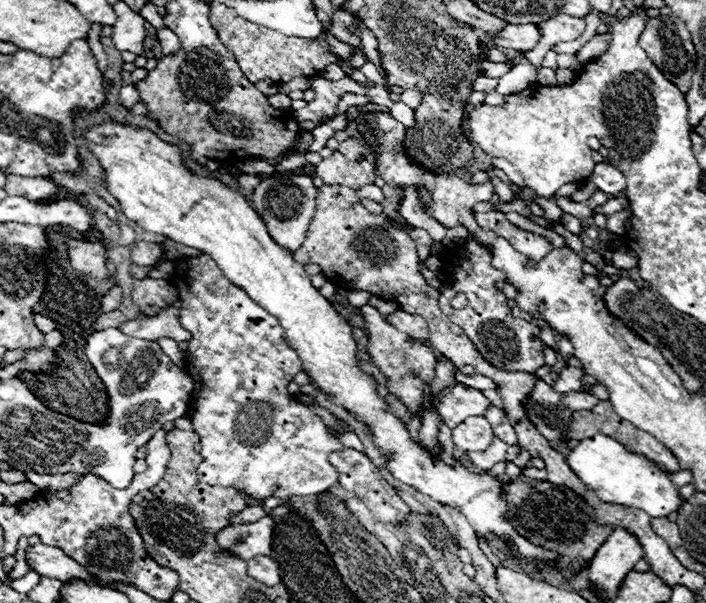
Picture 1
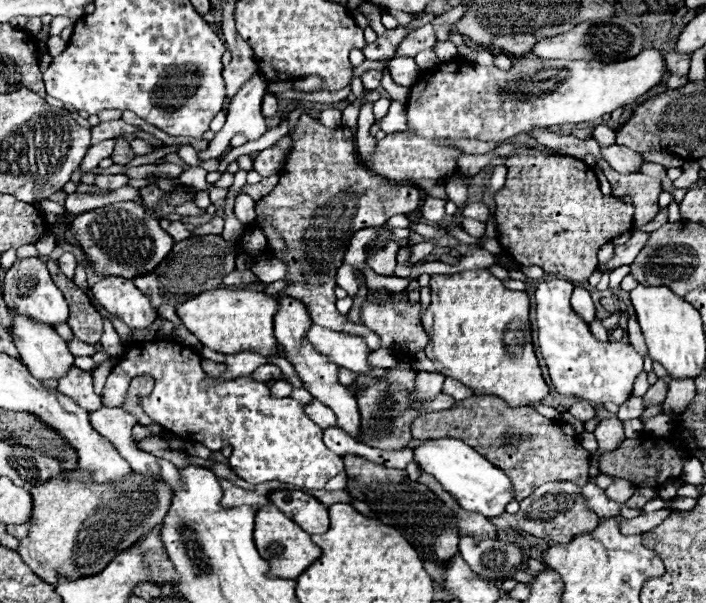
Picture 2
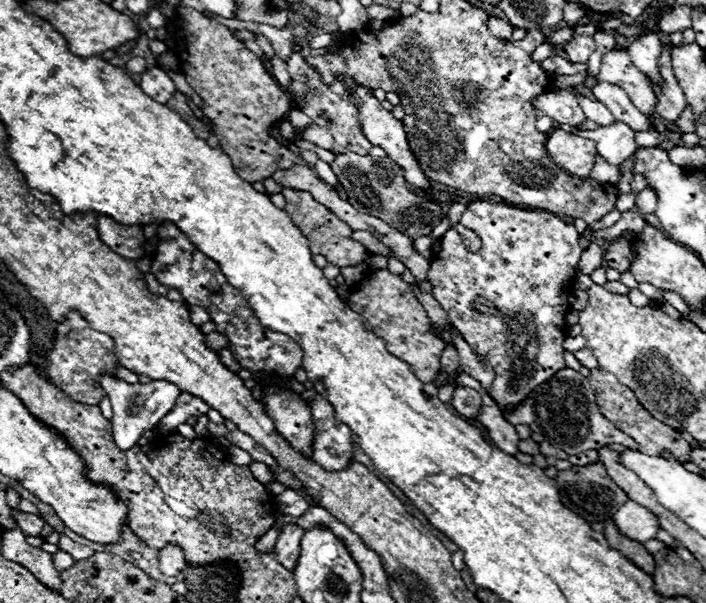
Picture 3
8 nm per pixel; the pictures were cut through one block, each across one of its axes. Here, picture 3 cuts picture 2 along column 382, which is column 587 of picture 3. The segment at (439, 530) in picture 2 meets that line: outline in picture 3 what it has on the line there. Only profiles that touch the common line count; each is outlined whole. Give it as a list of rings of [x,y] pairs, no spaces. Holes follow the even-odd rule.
[[[592,464],[586,468],[578,468],[572,466],[570,470],[562,470],[558,472],[558,476],[554,478],[558,482],[558,490],[560,490],[560,498],[562,504],[566,508],[570,508],[572,512],[576,512],[580,518],[584,518],[588,524],[594,522],[606,522],[610,516],[614,516],[614,512],[628,502],[628,496],[622,488],[618,488],[606,474],[606,468],[602,464]]]

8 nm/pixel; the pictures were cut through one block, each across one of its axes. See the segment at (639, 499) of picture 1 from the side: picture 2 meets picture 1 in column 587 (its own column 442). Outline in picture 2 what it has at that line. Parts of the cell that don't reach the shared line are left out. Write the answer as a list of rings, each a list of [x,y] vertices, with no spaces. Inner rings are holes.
[[[454,438],[428,440],[422,446],[414,448],[414,462],[422,468],[422,472],[432,474],[444,486],[444,490],[448,490],[466,510],[494,518],[502,516],[506,512],[506,504],[514,500],[510,478],[500,468],[494,468],[494,464],[490,464],[484,456],[480,456],[474,448],[470,448],[462,440]]]

